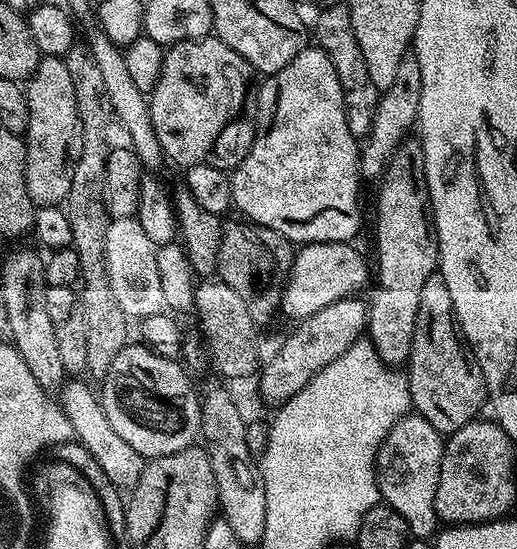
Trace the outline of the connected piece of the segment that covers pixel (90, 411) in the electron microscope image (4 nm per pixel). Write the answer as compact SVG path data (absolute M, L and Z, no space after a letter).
M80 378L69 379L62 389L61 395L63 396L60 397L63 412L70 418L73 437L82 446L86 446L86 450L90 450L90 454L94 454L94 462L98 462L98 466L102 466L106 478L110 478L114 487L131 490L142 478L146 458L142 454L138 454L138 450L134 450L134 446L129 446L118 435L118 430L114 430L114 426L110 426L110 418L106 418L104 408L100 405L99 395L95 391L91 392L82 381L84 380Z

